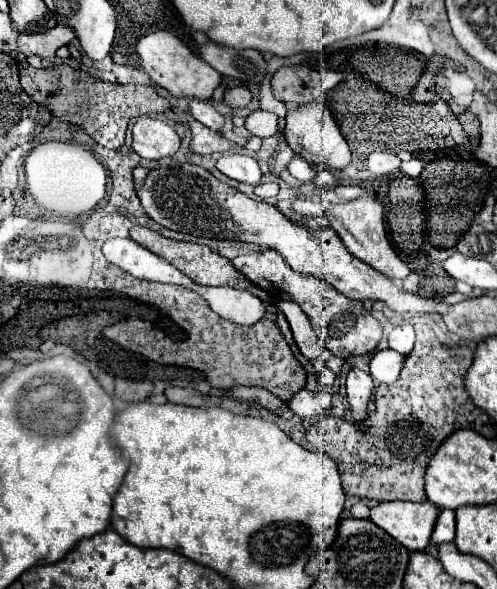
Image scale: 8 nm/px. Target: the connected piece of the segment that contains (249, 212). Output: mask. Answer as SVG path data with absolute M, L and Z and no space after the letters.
M175 163L149 171L145 185L139 191L139 199L145 213L155 223L171 231L189 233L195 237L265 245L269 249L275 249L295 271L327 281L349 299L377 299L385 303L403 299L401 291L383 273L355 259L355 255L351 255L347 247L343 247L343 241L331 227L316 229L313 233L313 229L289 221L275 205L253 201L235 187L215 179L207 169L199 165Z

